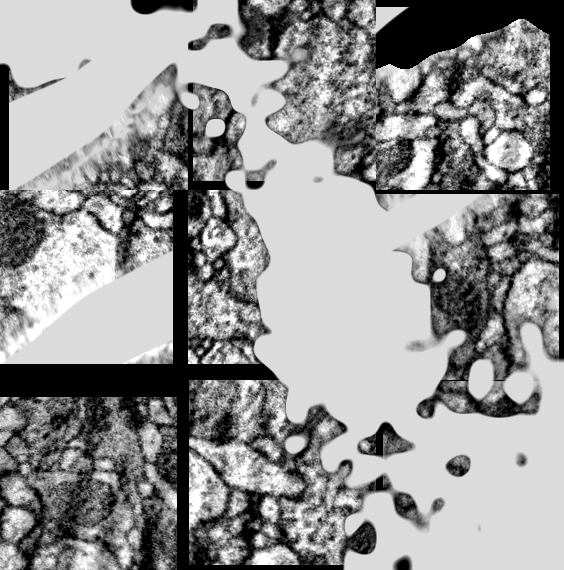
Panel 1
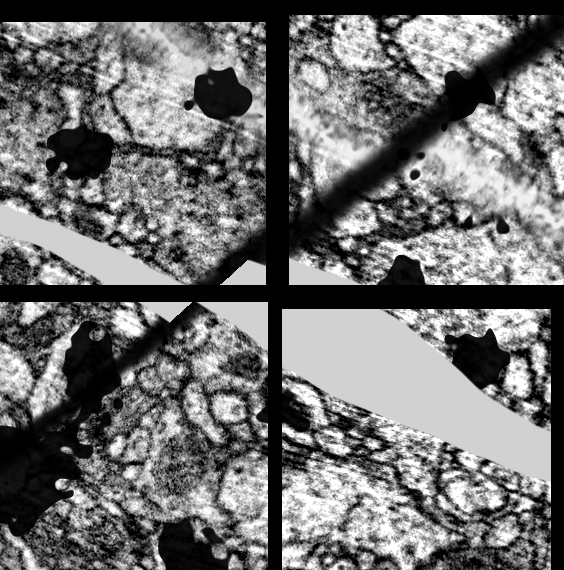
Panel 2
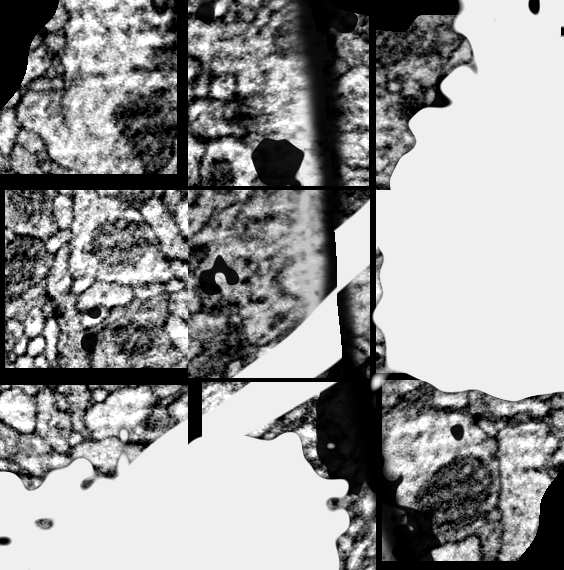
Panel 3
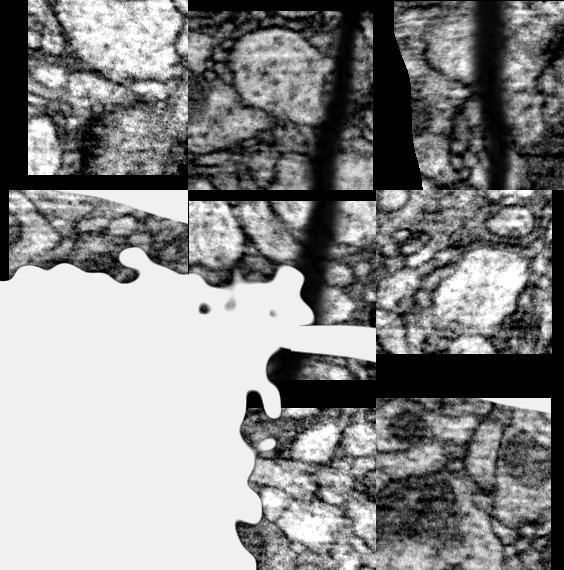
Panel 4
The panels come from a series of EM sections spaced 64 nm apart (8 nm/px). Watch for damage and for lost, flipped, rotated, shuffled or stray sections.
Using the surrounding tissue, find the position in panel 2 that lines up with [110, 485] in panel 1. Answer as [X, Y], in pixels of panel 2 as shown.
[150, 482]

